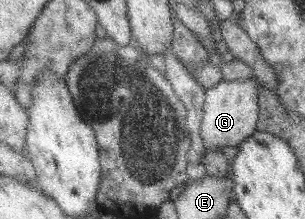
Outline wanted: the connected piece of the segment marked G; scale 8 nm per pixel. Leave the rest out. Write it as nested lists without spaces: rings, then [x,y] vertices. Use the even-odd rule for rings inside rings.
[[[254,80],[221,81],[205,91],[201,137],[206,149],[222,149],[239,146],[254,134],[259,119],[259,88]]]

